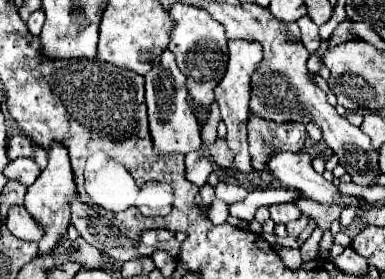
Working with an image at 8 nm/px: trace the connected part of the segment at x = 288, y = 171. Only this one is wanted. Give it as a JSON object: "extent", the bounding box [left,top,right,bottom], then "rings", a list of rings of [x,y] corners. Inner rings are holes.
{"extent":[268,153,366,209],"rings":[[[276,153],[268,161],[268,167],[272,175],[284,183],[284,187],[290,189],[300,189],[306,197],[320,201],[324,205],[338,203],[344,209],[354,207],[354,209],[364,209],[366,203],[360,203],[356,197],[344,197],[338,193],[334,183],[324,181],[320,173],[312,169],[312,159],[310,155],[296,155],[296,153]]]}

